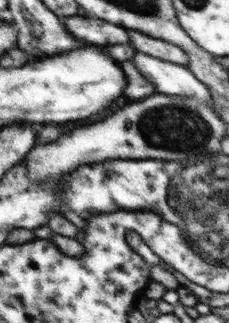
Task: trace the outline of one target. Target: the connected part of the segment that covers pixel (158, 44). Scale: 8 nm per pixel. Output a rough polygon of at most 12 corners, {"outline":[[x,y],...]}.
{"outline":[[127,29],[135,50],[187,67],[189,57],[179,46]]}

